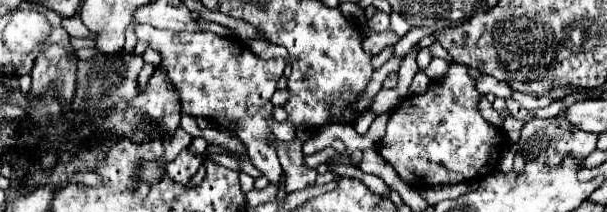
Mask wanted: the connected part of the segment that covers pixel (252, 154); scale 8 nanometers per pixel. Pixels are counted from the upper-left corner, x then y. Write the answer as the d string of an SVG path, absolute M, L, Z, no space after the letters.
M137 25L135 33L137 39L149 41L149 47L161 53L161 67L167 69L169 81L179 89L181 109L187 115L201 115L217 121L219 127L237 135L243 141L249 161L269 179L269 183L277 183L283 169L277 157L277 137L269 127L269 119L273 119L271 97L285 71L285 59L257 59L241 39L219 37L209 31L173 33Z

